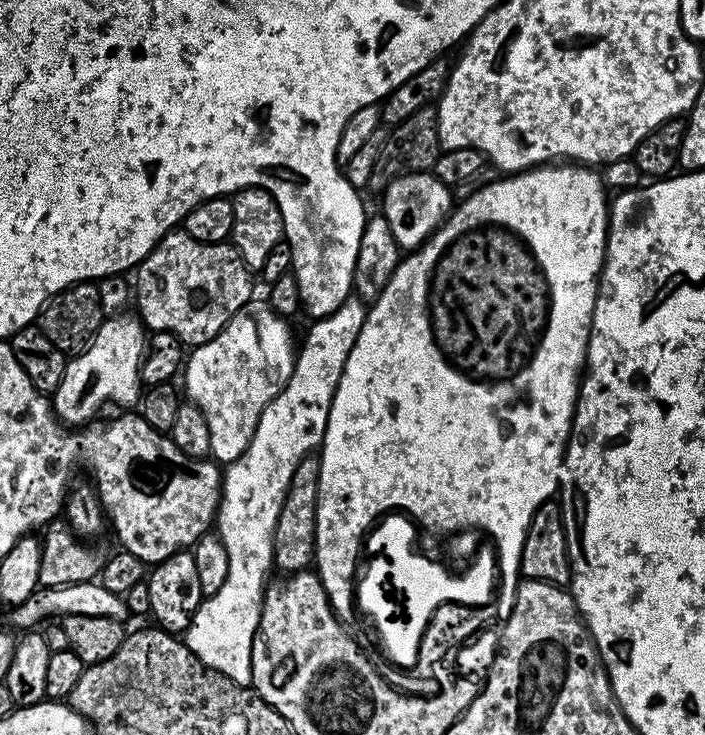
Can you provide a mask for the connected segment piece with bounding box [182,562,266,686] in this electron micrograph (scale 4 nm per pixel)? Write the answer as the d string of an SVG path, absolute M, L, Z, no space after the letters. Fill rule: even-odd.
M234 562L234 568L229 568L222 588L213 596L204 596L196 608L196 612L191 616L191 620L183 633L184 645L197 656L208 668L213 668L216 672L221 672L228 680L233 680L238 685L248 686L252 683L252 647L254 646L254 634L262 628L260 618L265 615L266 603L266 582L260 576L258 570L254 568L240 568L242 564ZM246 584L254 584L252 594L246 594Z

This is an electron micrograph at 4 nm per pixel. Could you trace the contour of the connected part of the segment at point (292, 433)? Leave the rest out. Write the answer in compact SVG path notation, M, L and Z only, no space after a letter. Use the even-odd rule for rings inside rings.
M347 299L335 312L315 321L316 329L295 353L290 368L292 377L261 410L253 438L243 456L227 465L214 521L218 534L246 534L246 538L252 540L250 536L254 536L256 530L266 534L268 528L276 528L294 470L324 442L326 422L336 384L344 370L344 360L364 324L365 309L359 308L354 300Z

